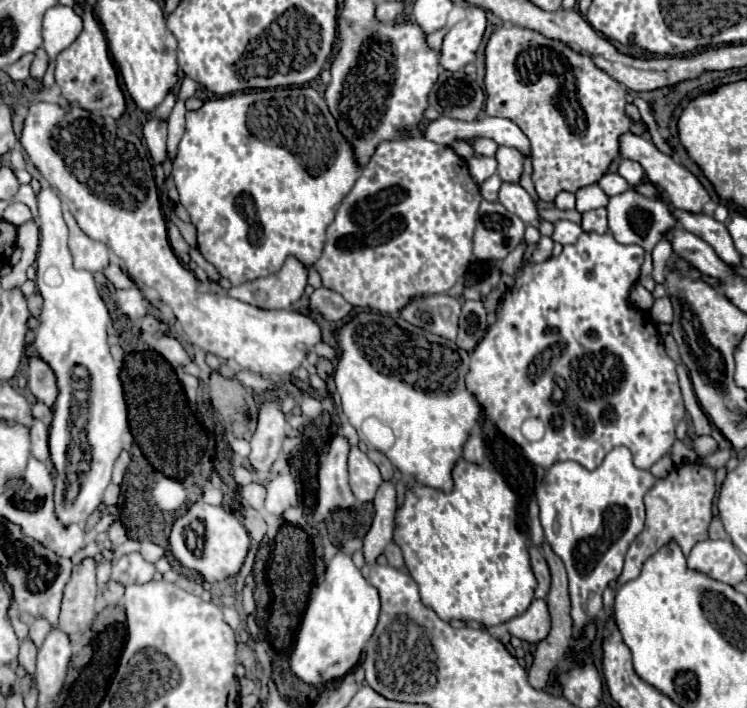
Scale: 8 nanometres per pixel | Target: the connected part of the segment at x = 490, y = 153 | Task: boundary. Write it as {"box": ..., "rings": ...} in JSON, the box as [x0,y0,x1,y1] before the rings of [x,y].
{"box":[472,139,498,157],"rings":[[[476,139],[472,147],[474,147],[476,155],[484,155],[484,157],[494,157],[496,149],[498,149],[498,145],[492,139]]]}

